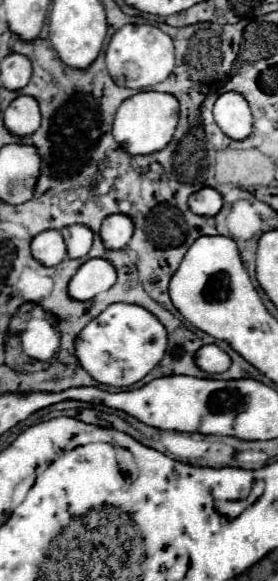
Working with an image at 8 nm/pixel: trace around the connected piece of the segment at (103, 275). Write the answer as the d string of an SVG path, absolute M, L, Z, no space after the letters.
M89 259L69 281L69 297L75 301L89 301L99 293L111 289L115 281L117 273L109 261Z

